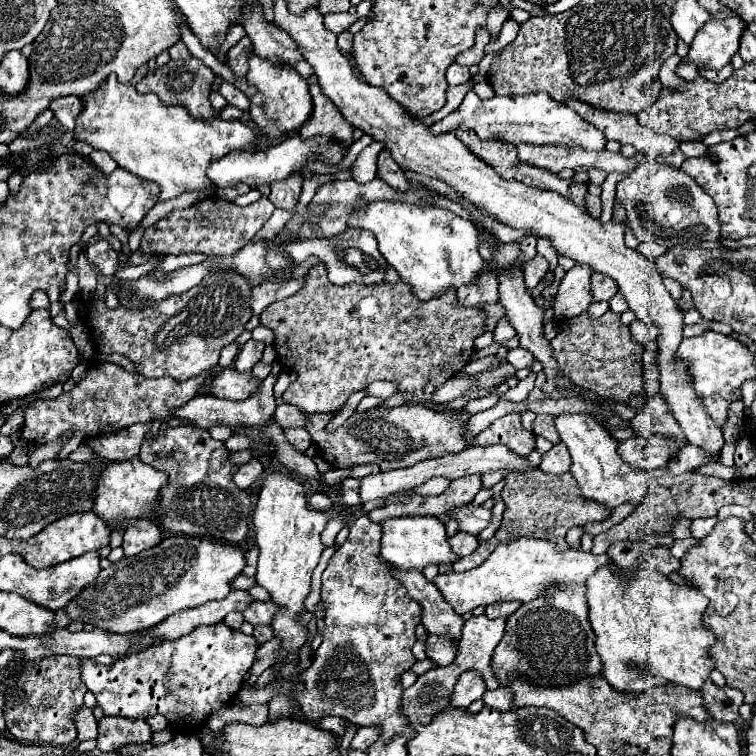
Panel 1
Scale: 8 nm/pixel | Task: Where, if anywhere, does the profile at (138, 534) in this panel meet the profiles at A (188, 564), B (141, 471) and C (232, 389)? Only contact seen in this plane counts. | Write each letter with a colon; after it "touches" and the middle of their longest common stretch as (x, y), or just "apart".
A: touches (144, 549)
B: touches (137, 519)
C: apart

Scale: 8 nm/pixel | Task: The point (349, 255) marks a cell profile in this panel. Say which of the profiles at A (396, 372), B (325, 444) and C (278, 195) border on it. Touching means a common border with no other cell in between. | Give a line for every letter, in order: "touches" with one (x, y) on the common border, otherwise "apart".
A: touches (349, 282)
B: apart
C: apart

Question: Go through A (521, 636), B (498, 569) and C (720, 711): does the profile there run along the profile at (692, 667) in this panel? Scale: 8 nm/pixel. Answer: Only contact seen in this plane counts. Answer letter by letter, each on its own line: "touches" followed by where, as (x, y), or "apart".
A: touches (592, 629)
B: touches (596, 570)
C: touches (704, 682)

